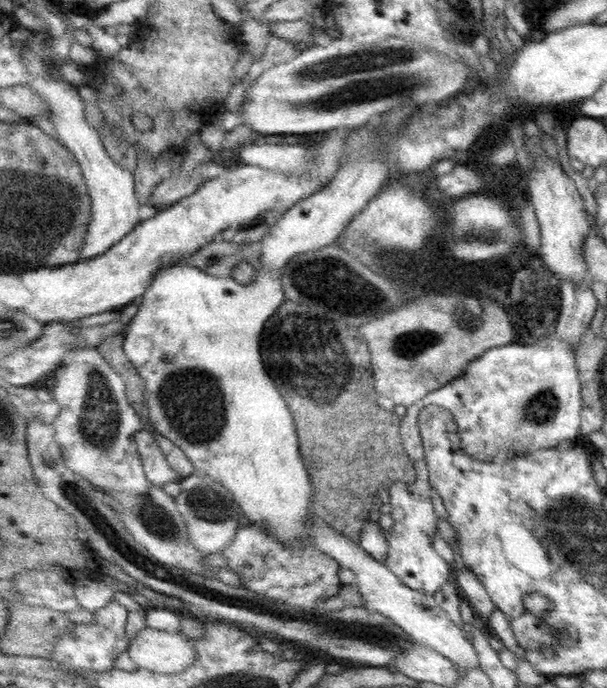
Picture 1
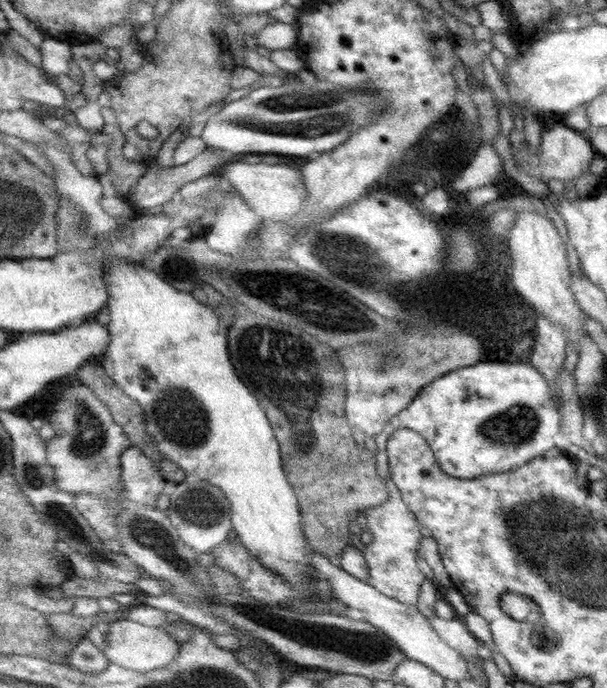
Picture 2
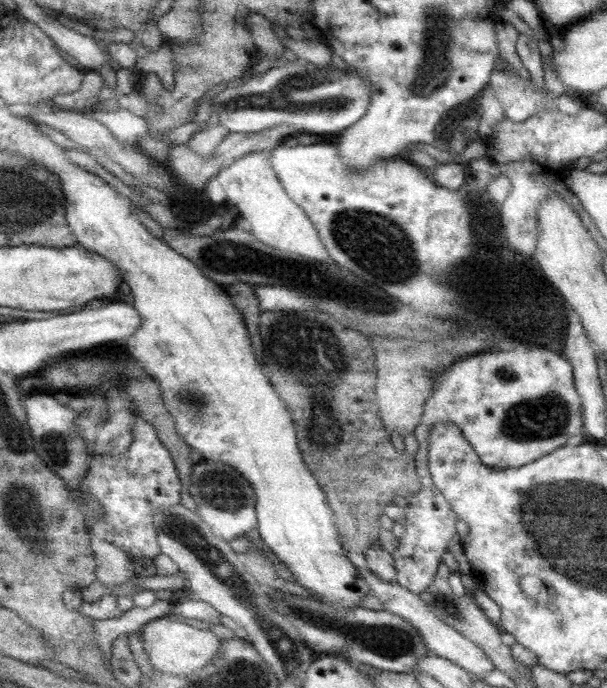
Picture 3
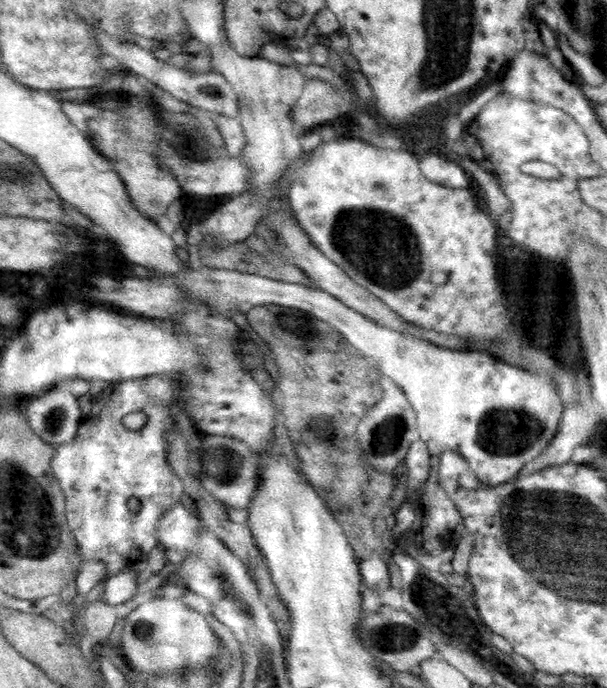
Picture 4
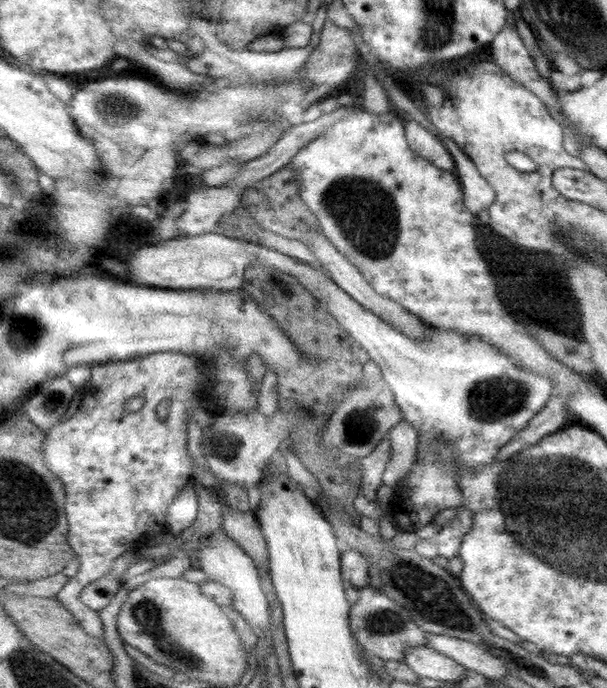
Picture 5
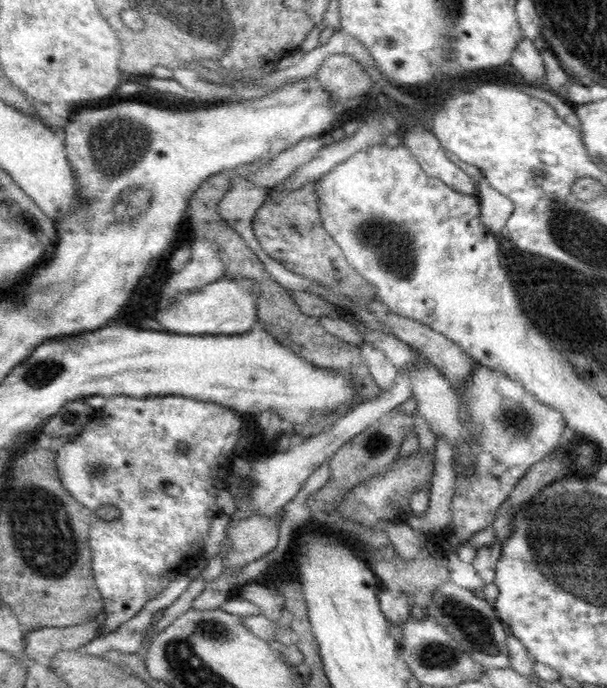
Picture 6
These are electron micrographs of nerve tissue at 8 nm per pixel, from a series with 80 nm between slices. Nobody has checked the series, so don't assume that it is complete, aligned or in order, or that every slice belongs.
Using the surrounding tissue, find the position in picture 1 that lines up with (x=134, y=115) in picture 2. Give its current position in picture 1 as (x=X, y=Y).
(x=152, y=94)

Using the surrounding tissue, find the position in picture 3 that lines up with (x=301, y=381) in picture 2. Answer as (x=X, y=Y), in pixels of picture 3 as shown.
(x=327, y=367)

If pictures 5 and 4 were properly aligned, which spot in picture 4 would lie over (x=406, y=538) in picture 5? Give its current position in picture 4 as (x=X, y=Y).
(x=428, y=555)

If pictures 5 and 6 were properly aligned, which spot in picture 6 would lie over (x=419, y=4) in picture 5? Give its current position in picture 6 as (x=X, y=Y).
(x=425, y=29)

